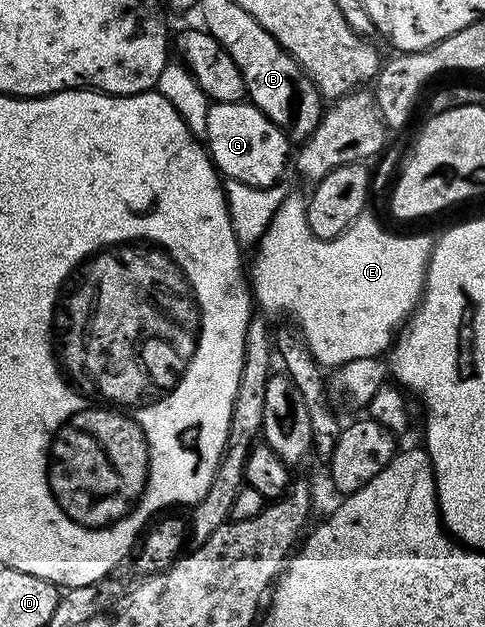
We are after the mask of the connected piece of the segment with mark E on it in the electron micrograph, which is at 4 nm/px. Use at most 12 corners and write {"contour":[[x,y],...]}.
{"contour":[[285,195],[250,291],[325,369],[391,349],[433,237],[338,238]]}

